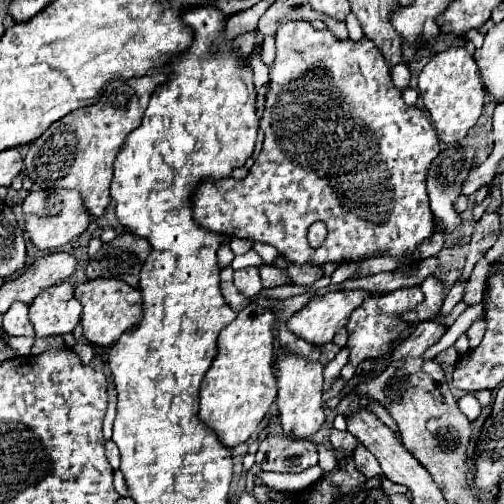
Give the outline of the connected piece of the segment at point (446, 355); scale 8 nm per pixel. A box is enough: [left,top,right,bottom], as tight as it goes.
[436,346,460,366]

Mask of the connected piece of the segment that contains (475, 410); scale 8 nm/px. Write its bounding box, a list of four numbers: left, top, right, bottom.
[458,394,482,420]

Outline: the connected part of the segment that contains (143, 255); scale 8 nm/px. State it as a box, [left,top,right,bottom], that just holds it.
[86,232,152,288]

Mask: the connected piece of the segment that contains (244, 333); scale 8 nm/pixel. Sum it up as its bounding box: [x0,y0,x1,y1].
[198,304,278,450]

